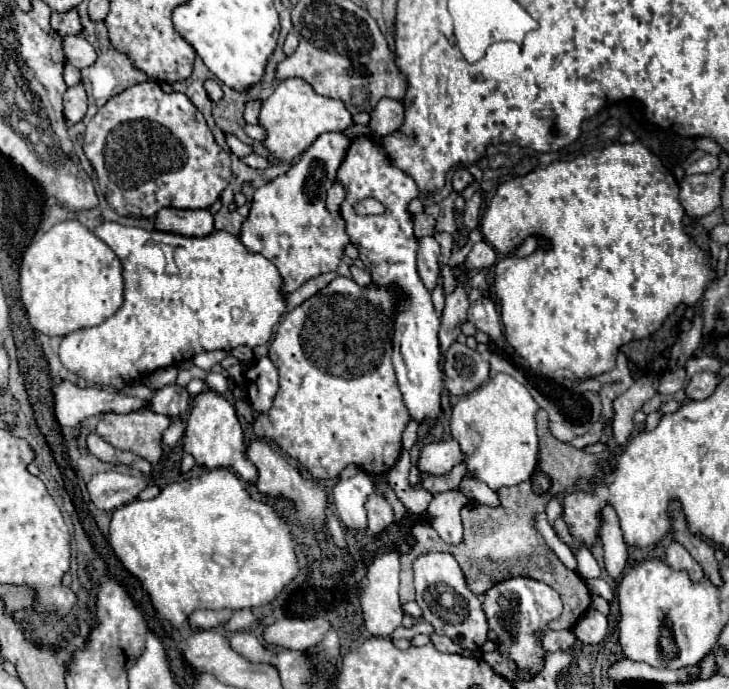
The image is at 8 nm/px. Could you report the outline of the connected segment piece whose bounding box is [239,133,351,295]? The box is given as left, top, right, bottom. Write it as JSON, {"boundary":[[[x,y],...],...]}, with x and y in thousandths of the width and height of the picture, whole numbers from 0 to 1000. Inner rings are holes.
{"boundary":[[[468,193],[438,196],[435,205],[429,205],[429,210],[410,228],[410,234],[402,237],[402,242],[391,254],[385,254],[385,260],[374,260],[372,266],[355,271],[347,283],[342,312],[331,327],[328,347],[342,367],[358,367],[383,390],[383,399],[388,402],[385,414],[388,428],[399,428],[416,411],[421,411],[435,399],[460,393],[471,376],[471,361],[479,353],[479,341],[473,338],[473,321],[468,309],[454,309],[449,303],[446,289],[449,289],[449,274],[454,271],[479,210],[481,205]]]}

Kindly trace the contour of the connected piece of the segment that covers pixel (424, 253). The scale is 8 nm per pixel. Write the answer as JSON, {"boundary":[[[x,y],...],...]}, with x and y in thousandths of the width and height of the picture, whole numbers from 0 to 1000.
{"boundary":[[[580,344],[572,361],[572,393],[588,422],[597,417],[602,399],[599,373],[602,373],[602,353],[597,350],[597,344]]]}

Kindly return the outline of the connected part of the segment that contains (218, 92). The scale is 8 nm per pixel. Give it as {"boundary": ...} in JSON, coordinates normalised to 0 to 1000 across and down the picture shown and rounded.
{"boundary":[[[287,115],[287,118],[281,118],[278,126],[281,126],[281,132],[284,132],[284,138],[287,138],[287,144],[289,144],[292,149],[298,149],[298,147],[306,144],[306,132],[298,118],[289,118],[289,115]]]}

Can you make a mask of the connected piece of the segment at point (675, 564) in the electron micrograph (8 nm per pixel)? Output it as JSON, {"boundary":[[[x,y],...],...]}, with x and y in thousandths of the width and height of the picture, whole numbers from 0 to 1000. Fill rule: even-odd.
{"boundary":[[[923,785],[923,788],[915,794],[915,808],[912,808],[912,814],[915,814],[915,820],[918,820],[920,826],[942,829],[951,846],[959,846],[959,843],[964,840],[964,829],[962,829],[962,823],[956,820],[956,814],[953,814],[953,811],[945,806],[945,800],[942,800],[937,791],[931,791],[929,785]]]}

